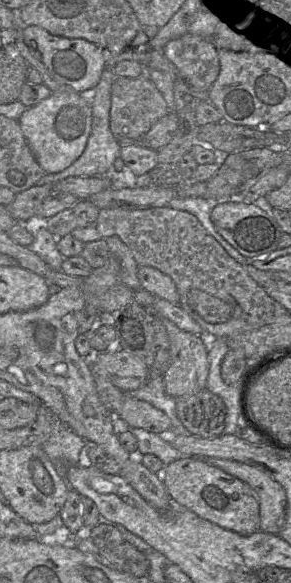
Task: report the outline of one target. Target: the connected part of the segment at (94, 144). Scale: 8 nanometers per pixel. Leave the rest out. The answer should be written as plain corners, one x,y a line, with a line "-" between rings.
105,69
101,75
98,84
90,93
90,102
92,109
92,124
91,131
83,153
66,169
57,173
45,173
39,179
35,186
44,184
54,184
68,177
99,177
105,176
114,161
120,157
121,144
115,138
110,130
110,106
111,106
111,87
117,76
112,69

